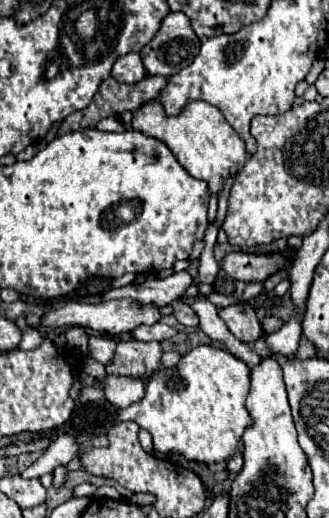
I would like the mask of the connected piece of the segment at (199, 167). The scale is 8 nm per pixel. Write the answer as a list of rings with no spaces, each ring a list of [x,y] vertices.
[[[153,100],[135,112],[133,128],[165,142],[173,156],[179,160],[179,164],[193,178],[207,182],[211,196],[219,196],[225,180],[237,174],[247,160],[245,142],[239,138],[239,134],[235,134],[235,130],[227,124],[223,114],[215,106],[201,100],[189,102],[179,116],[165,116],[161,104]]]

